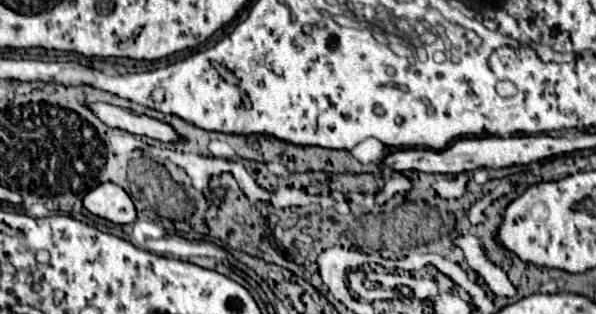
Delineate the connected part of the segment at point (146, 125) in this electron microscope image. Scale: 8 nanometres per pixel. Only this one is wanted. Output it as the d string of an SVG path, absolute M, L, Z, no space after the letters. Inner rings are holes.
M88 102L86 106L110 128L126 130L126 132L138 134L138 136L156 138L162 142L174 142L178 138L178 134L168 124L148 118L148 116L140 116L132 110L118 108L118 106L106 104L106 102Z

